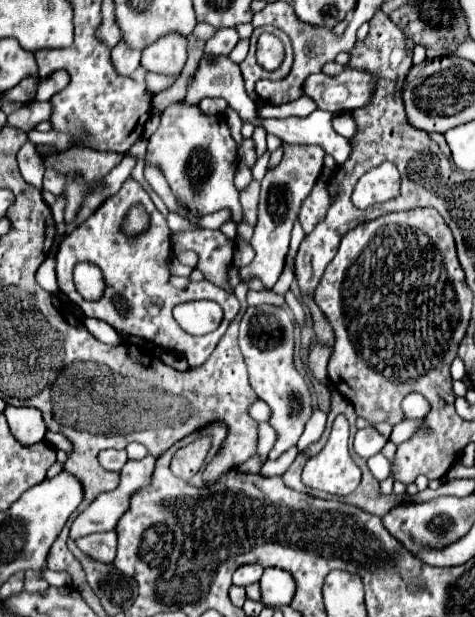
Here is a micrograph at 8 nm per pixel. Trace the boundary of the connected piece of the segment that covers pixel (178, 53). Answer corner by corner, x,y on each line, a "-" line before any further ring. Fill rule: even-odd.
168,33
142,51
142,65
154,73
180,75
186,63
186,37

